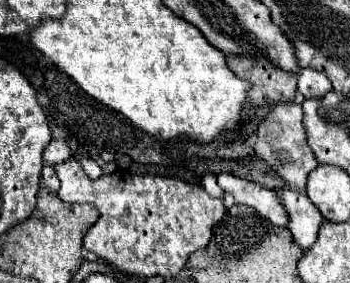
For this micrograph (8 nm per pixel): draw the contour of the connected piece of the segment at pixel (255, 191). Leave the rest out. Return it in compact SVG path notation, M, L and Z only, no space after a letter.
M227 172L219 174L217 182L225 192L235 196L237 204L251 206L255 212L259 212L271 224L277 224L277 226L287 224L287 214L285 214L283 206L279 204L279 198L277 198L275 190L267 190L261 184L237 178L237 176L227 174Z

